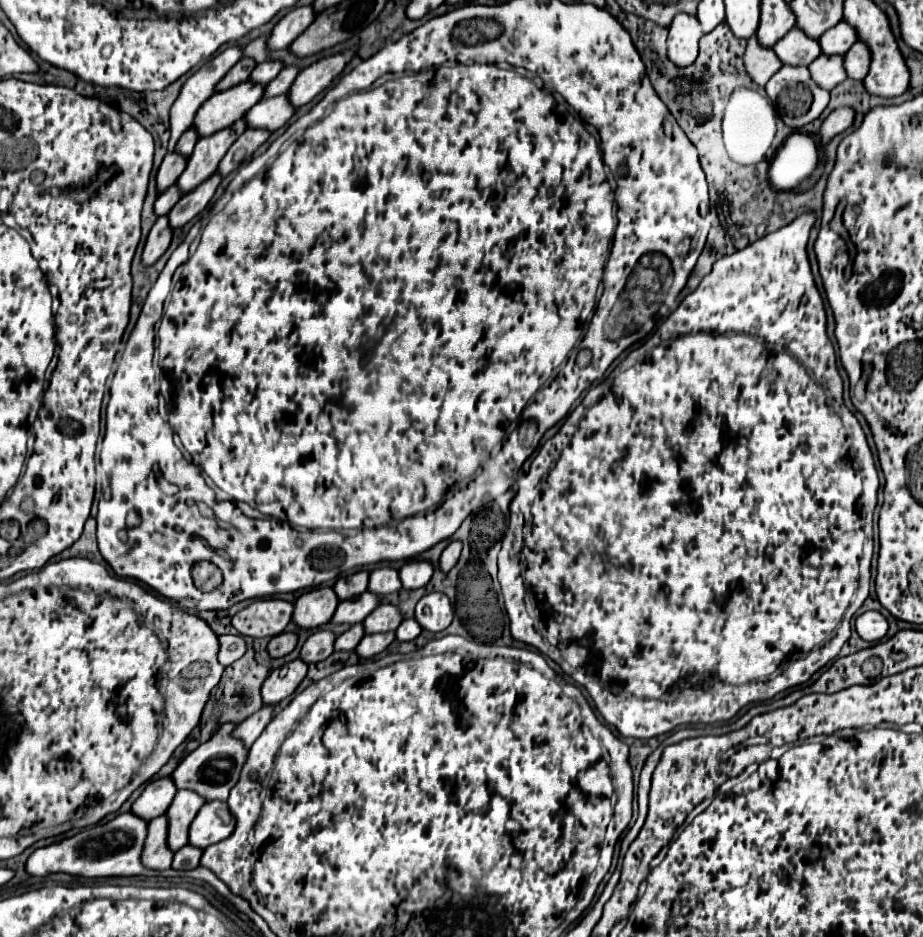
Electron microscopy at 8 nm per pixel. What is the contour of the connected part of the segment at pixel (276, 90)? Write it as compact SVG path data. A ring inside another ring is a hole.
M290 66L290 68L282 68L282 72L280 72L270 84L266 84L264 98L274 98L274 96L282 96L282 94L286 94L288 88L292 86L292 82L294 82L294 78L296 78L298 72L300 72L300 70L294 68L294 66Z

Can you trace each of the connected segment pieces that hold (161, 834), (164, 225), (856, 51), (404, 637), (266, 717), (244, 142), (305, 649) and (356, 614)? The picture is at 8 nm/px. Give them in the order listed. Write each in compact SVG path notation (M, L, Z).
M158 816L148 822L146 840L142 848L142 864L154 870L166 870L172 864L174 852L166 848L166 816Z
M166 216L158 218L156 224L152 226L148 238L146 238L146 244L144 244L144 252L142 252L142 264L148 268L152 266L170 246L170 240L172 240L172 230L168 226L168 220Z
M856 42L846 54L844 54L844 68L850 80L862 80L868 72L868 62L870 62L870 52L866 52L866 44Z
M402 620L402 624L396 630L396 640L398 642L408 642L408 640L418 638L420 632L422 632L422 628L416 620Z
M262 706L262 710L258 710L256 714L248 716L244 722L238 724L236 738L242 740L246 748L250 748L270 720L272 720L272 706Z
M246 130L232 146L230 146L230 150L226 152L226 156L222 158L222 162L220 162L220 166L218 166L218 172L222 172L220 176L224 178L224 176L228 176L232 170L236 170L242 162L246 162L252 154L254 154L254 150L260 146L260 144L264 144L266 142L266 138L268 138L270 134L266 132L266 130Z
M316 630L314 634L308 636L308 640L302 644L300 648L300 658L306 664L312 662L320 662L324 658L328 658L334 652L334 638L336 634L330 630Z
M364 592L352 600L344 600L338 604L332 622L334 624L356 624L362 622L376 606L380 604L380 598L372 592Z

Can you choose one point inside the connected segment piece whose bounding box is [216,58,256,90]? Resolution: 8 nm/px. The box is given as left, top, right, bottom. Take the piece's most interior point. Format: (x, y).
(239, 73)

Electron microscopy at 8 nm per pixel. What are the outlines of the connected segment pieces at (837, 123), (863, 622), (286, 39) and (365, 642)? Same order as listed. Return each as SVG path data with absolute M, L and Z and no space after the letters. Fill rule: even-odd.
M838 108L834 110L820 126L820 142L828 144L834 136L838 136L840 132L844 132L846 128L850 128L854 120L854 110L852 108Z
M868 610L856 618L856 632L866 642L880 642L888 632L888 622L878 610Z
M302 6L302 8L294 8L290 10L270 32L266 48L268 50L282 50L288 48L296 36L302 34L302 30L306 26L310 26L314 20L314 12L312 6Z
M388 632L388 634L368 634L360 640L360 644L356 646L356 654L360 658L374 658L378 656L382 650L386 650L394 640L394 632Z

